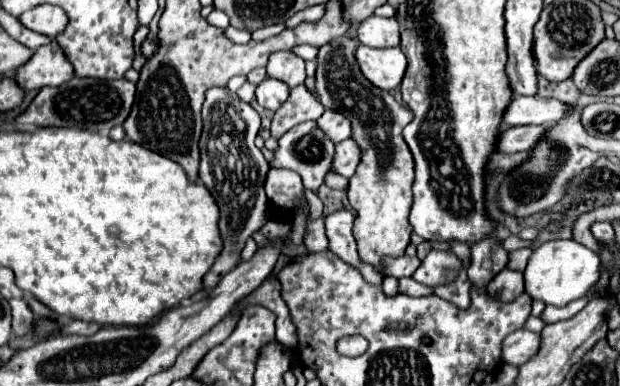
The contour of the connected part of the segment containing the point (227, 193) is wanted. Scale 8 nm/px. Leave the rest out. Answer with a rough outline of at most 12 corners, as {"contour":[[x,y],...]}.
{"contour":[[206,92],[200,180],[220,208],[212,290],[270,218],[258,112]]}

